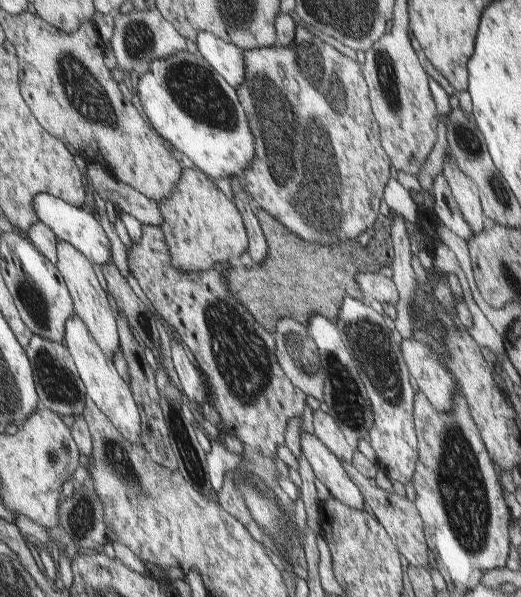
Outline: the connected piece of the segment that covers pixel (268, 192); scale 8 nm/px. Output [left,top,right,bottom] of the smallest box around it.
[235,25,389,246]

